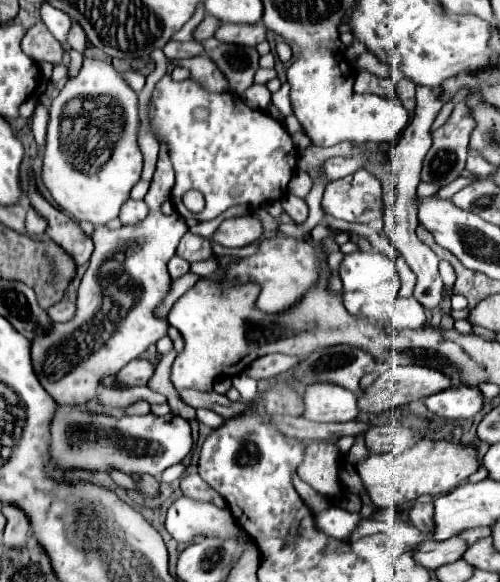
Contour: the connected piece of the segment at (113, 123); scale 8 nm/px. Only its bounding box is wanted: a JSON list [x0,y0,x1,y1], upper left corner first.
[43,54,143,226]

